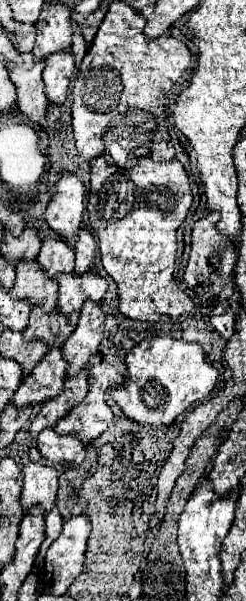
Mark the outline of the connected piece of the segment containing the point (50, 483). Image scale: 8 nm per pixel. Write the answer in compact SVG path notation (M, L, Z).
M28 463L22 469L24 473L24 487L22 487L22 505L38 505L42 511L52 509L54 503L54 481L58 489L58 471L48 465Z

